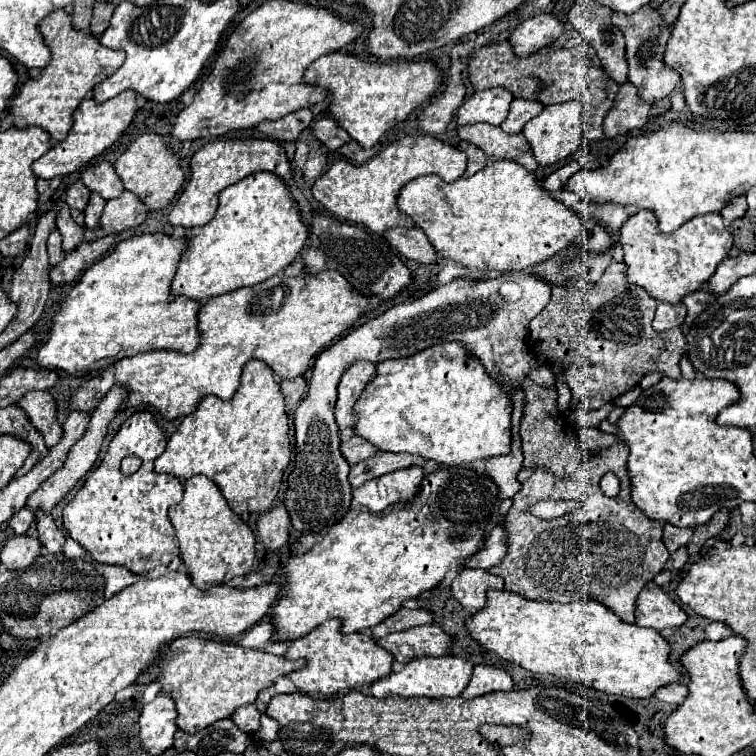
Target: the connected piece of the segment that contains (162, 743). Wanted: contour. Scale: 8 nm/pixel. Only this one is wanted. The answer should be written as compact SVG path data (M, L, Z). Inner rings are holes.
M160 693L154 701L144 705L140 715L140 739L142 747L158 755L174 745L174 733L176 733L176 701L168 693Z

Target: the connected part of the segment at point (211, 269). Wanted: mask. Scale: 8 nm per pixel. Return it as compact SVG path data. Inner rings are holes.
M256 171L238 183L226 187L220 193L220 205L214 219L204 227L194 227L186 233L188 249L180 261L176 277L172 281L174 295L186 295L196 301L206 301L208 297L216 297L240 287L256 285L272 275L284 271L294 259L300 257L306 241L310 237L310 227L304 223L298 203L292 195L292 189L270 171Z

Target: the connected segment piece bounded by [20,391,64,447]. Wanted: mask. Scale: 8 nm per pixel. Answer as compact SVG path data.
M28 391L20 399L20 407L28 413L32 425L42 431L48 447L54 447L60 441L62 423L58 421L58 407L54 397L48 391Z

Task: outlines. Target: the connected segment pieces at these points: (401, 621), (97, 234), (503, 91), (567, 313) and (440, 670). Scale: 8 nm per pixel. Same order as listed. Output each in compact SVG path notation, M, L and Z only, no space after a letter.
M400 609L398 613L390 615L388 619L384 619L382 623L372 627L372 635L376 639L390 635L392 631L406 631L408 627L418 627L418 625L426 625L432 623L432 611L428 609Z
M124 191L118 199L110 199L106 203L106 209L102 213L100 219L100 231L90 231L86 229L86 241L94 241L100 239L102 235L110 235L110 233L120 233L124 229L136 227L140 223L144 223L148 215L148 207L144 201L140 201L140 197L132 191Z
M506 87L476 91L458 109L458 125L478 123L478 121L484 121L490 125L500 125L508 115L508 107L510 107L512 99L514 97Z
M612 261L594 287L588 289L574 285L552 287L550 303L530 321L528 347L536 355L542 353L554 369L562 371L560 377L572 391L572 409L602 407L612 399L620 397L622 393L626 393L630 387L638 385L640 379L652 371L664 373L666 377L672 379L680 379L678 361L686 349L684 335L680 329L668 329L662 333L654 331L652 319L658 301L650 297L646 289L628 283L626 271L628 265L624 261Z
M446 655L446 657L420 657L414 659L410 663L406 663L404 667L400 667L398 671L392 671L388 677L378 679L376 683L372 683L370 693L378 699L382 697L390 697L390 695L398 695L404 699L412 699L412 697L460 697L464 687L468 685L470 677L474 671L474 663Z

